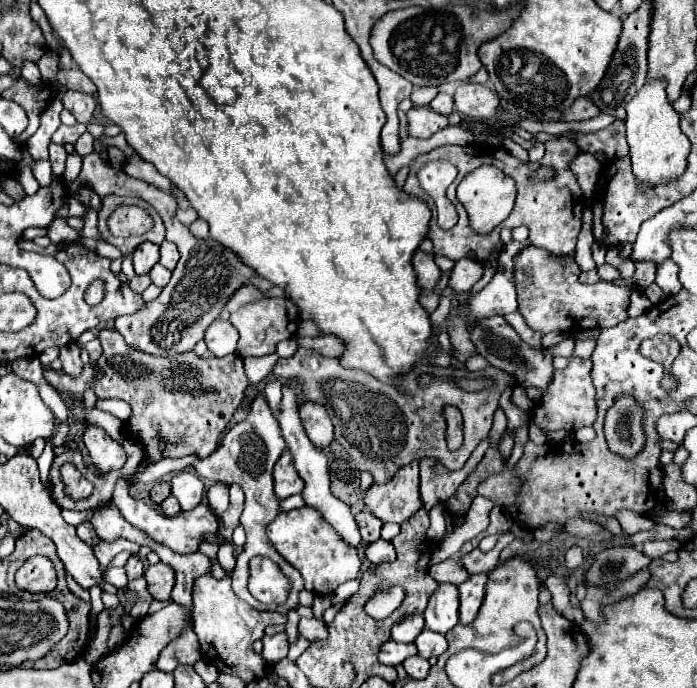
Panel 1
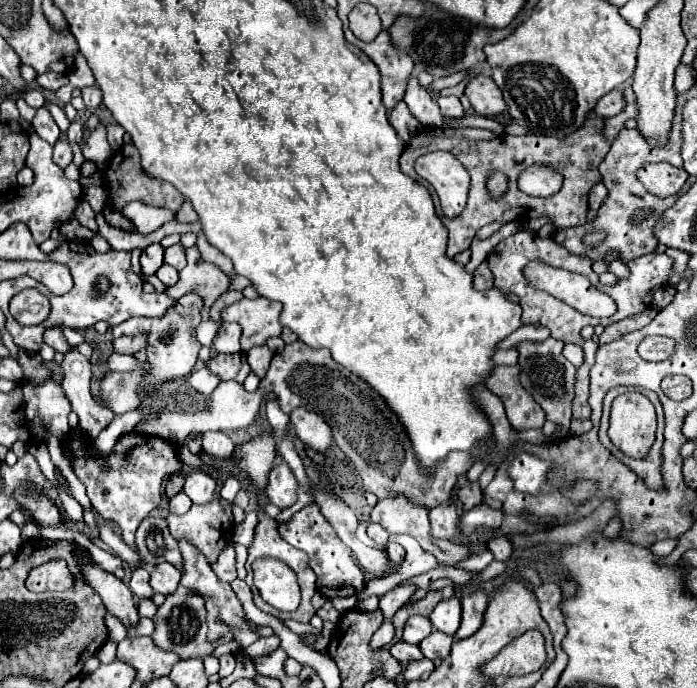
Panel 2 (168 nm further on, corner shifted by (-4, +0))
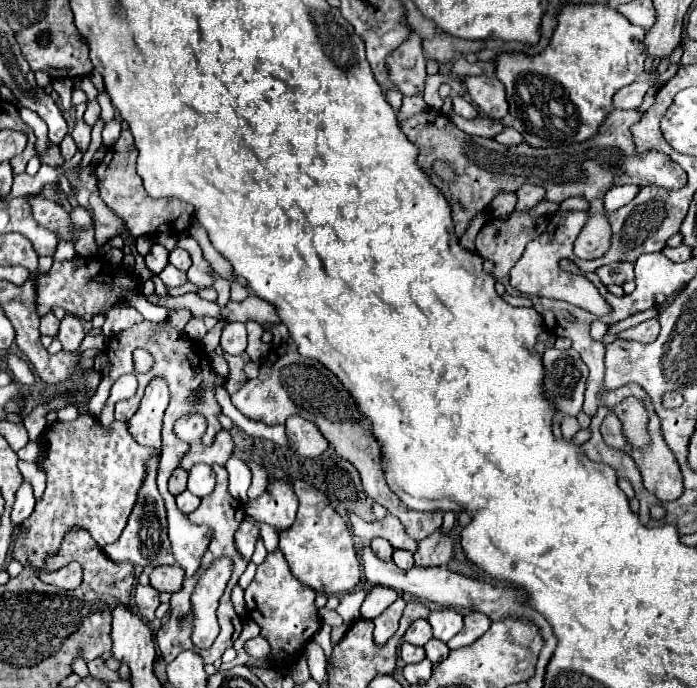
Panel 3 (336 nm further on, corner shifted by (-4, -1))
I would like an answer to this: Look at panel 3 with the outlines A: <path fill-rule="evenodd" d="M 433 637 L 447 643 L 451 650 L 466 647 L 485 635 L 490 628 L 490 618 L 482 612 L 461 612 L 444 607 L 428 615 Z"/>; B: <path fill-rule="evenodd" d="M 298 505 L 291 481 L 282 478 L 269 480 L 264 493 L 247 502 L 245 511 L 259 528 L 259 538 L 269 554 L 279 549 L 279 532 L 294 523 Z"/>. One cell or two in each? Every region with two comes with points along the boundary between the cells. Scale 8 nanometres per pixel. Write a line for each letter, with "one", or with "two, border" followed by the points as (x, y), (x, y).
A: two, border (464, 612), (462, 615), (462, 628), (447, 643)
B: two, border (253, 520), (255, 518), (271, 525), (278, 533)

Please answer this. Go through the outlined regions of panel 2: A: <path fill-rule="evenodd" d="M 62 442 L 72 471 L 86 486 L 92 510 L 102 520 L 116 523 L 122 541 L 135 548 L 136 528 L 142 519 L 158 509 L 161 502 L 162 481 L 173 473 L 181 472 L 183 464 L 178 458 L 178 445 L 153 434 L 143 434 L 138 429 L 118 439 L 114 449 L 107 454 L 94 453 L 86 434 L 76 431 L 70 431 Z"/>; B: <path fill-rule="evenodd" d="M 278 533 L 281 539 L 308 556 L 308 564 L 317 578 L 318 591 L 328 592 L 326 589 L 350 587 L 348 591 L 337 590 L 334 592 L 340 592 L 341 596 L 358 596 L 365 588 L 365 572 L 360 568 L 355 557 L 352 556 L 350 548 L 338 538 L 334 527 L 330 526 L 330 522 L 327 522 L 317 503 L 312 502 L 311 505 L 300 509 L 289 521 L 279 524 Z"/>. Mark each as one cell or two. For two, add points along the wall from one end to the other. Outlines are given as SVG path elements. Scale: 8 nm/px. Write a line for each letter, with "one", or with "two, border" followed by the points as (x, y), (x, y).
A: one
B: one

